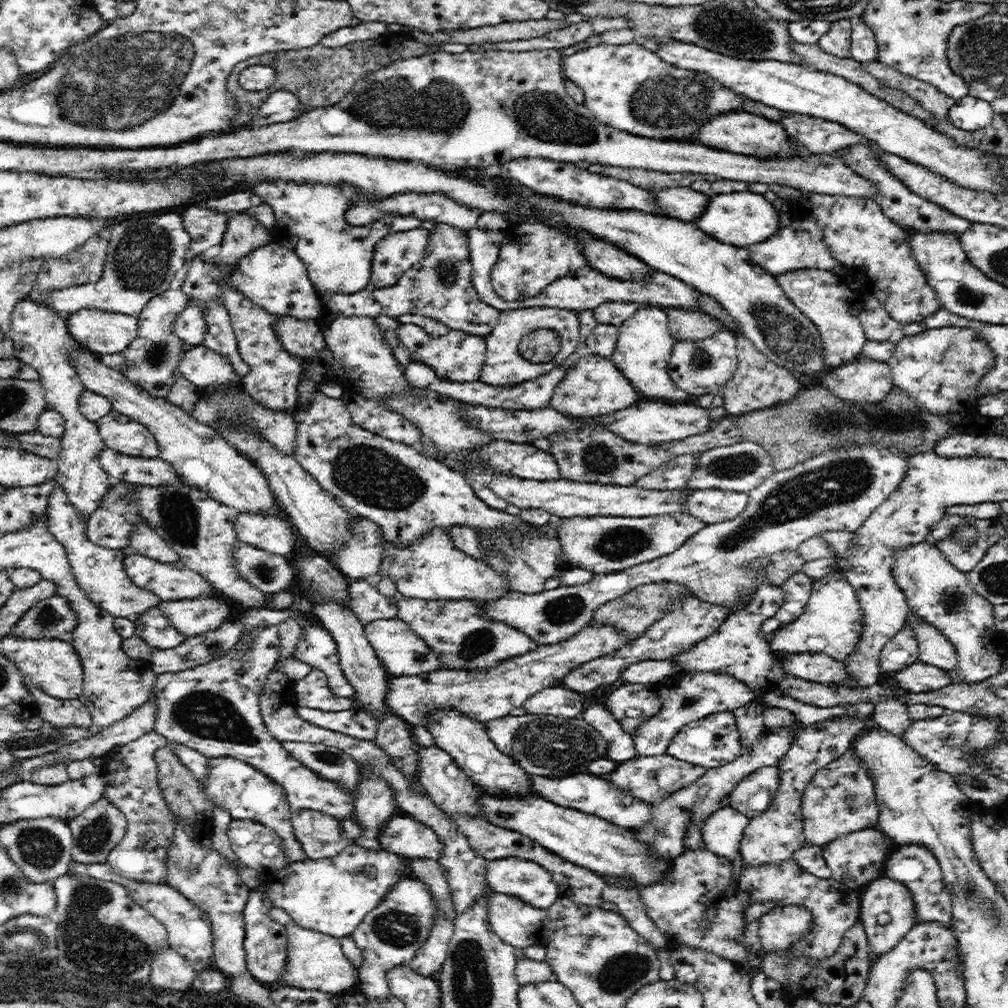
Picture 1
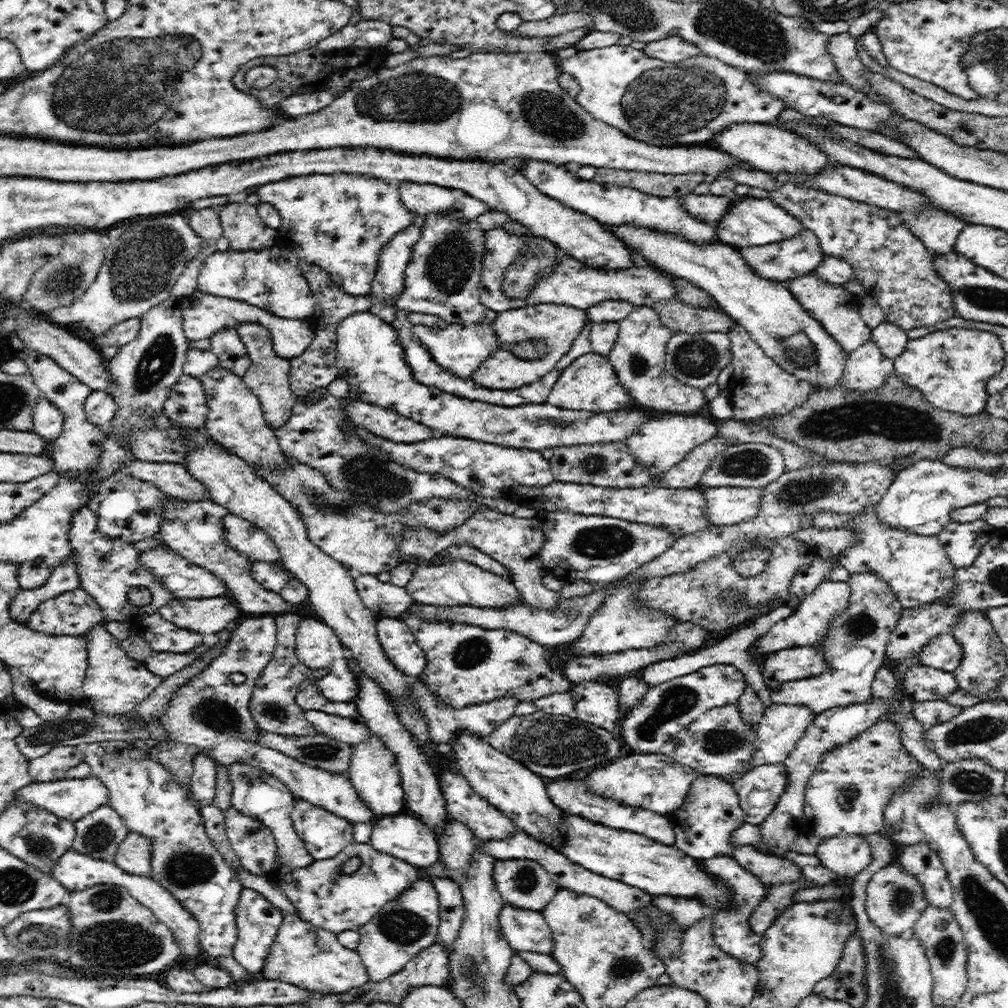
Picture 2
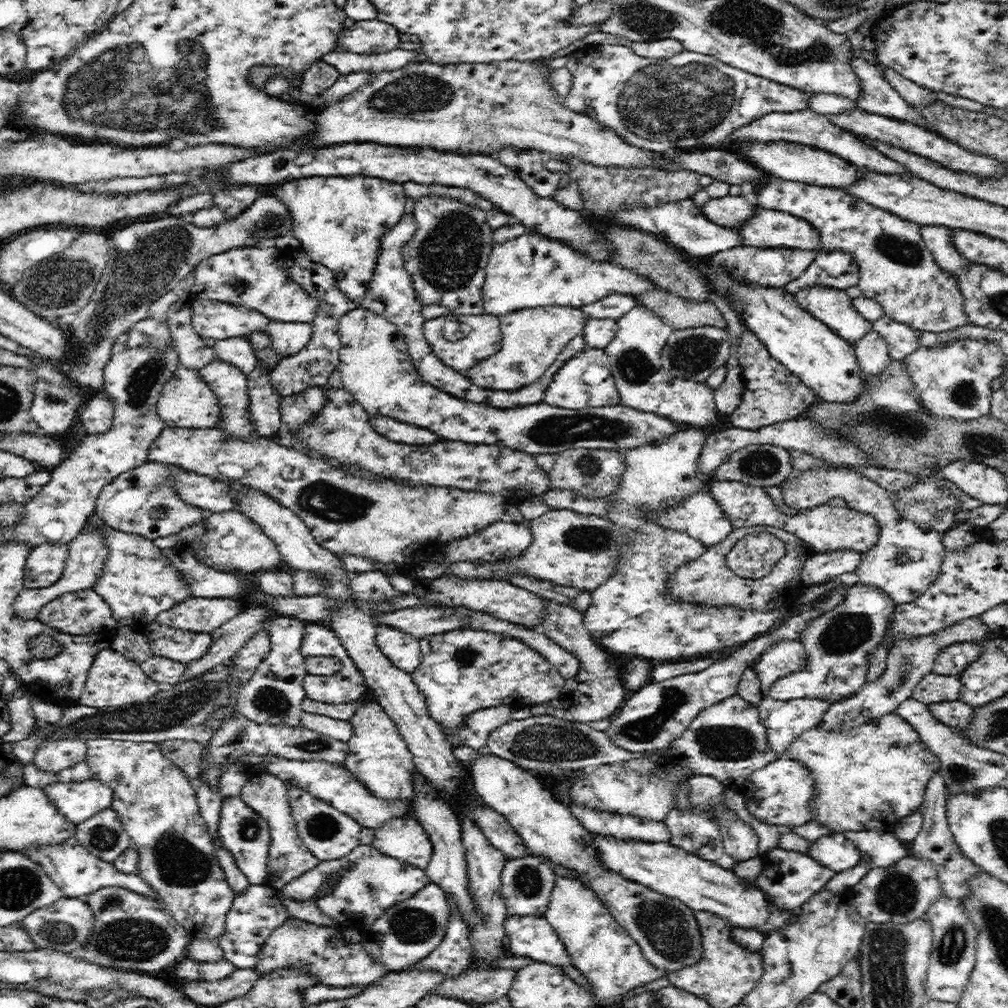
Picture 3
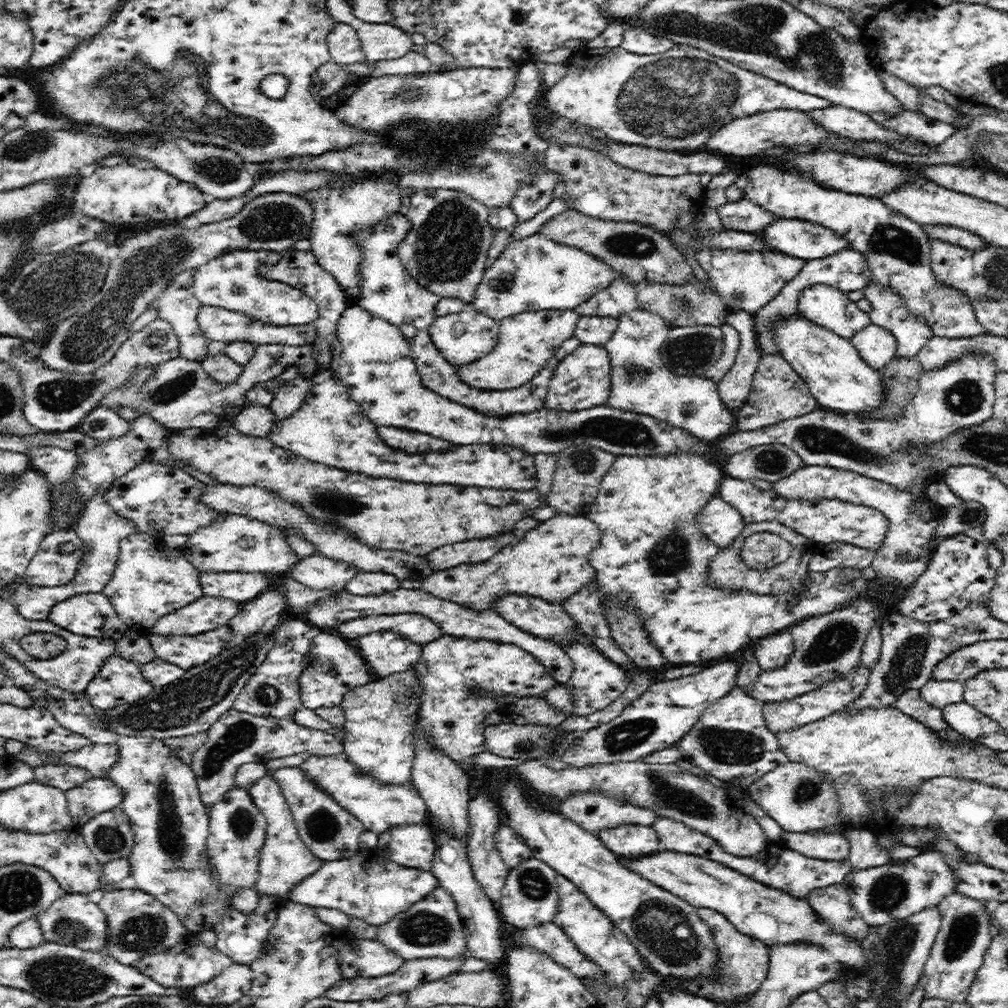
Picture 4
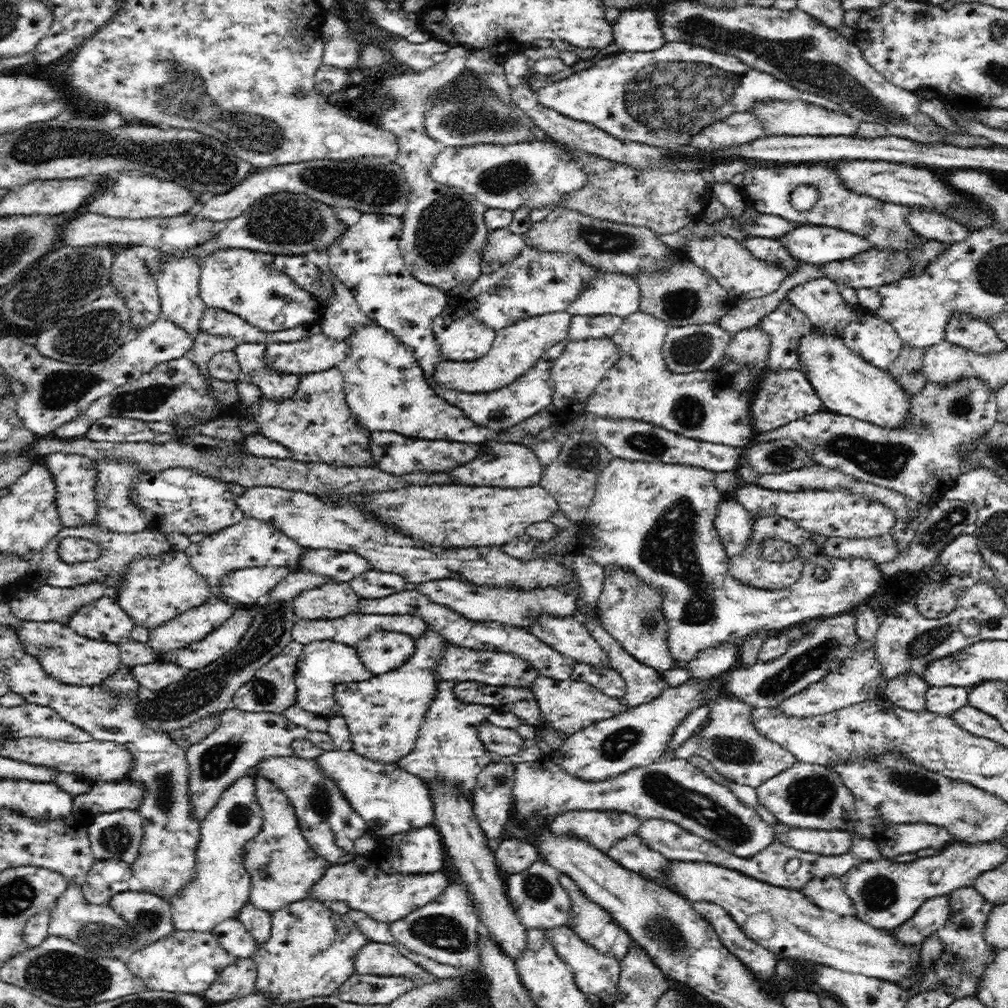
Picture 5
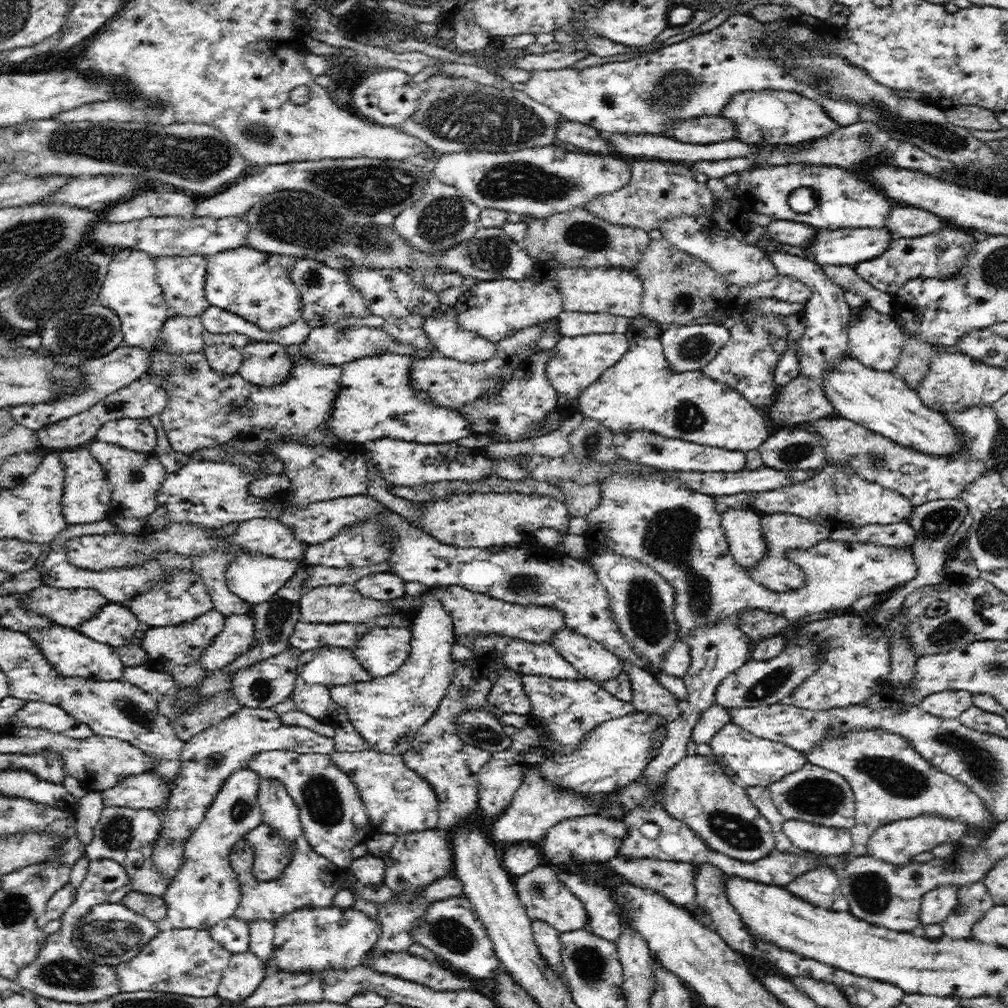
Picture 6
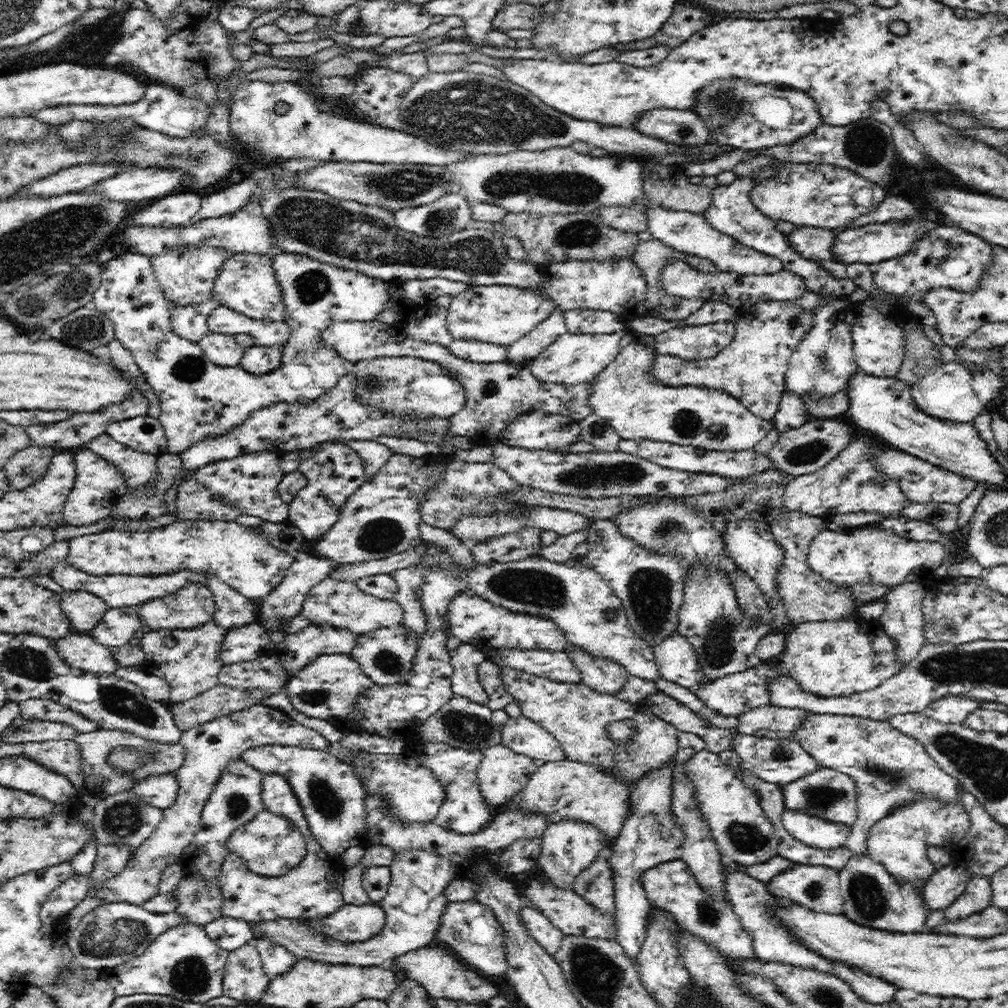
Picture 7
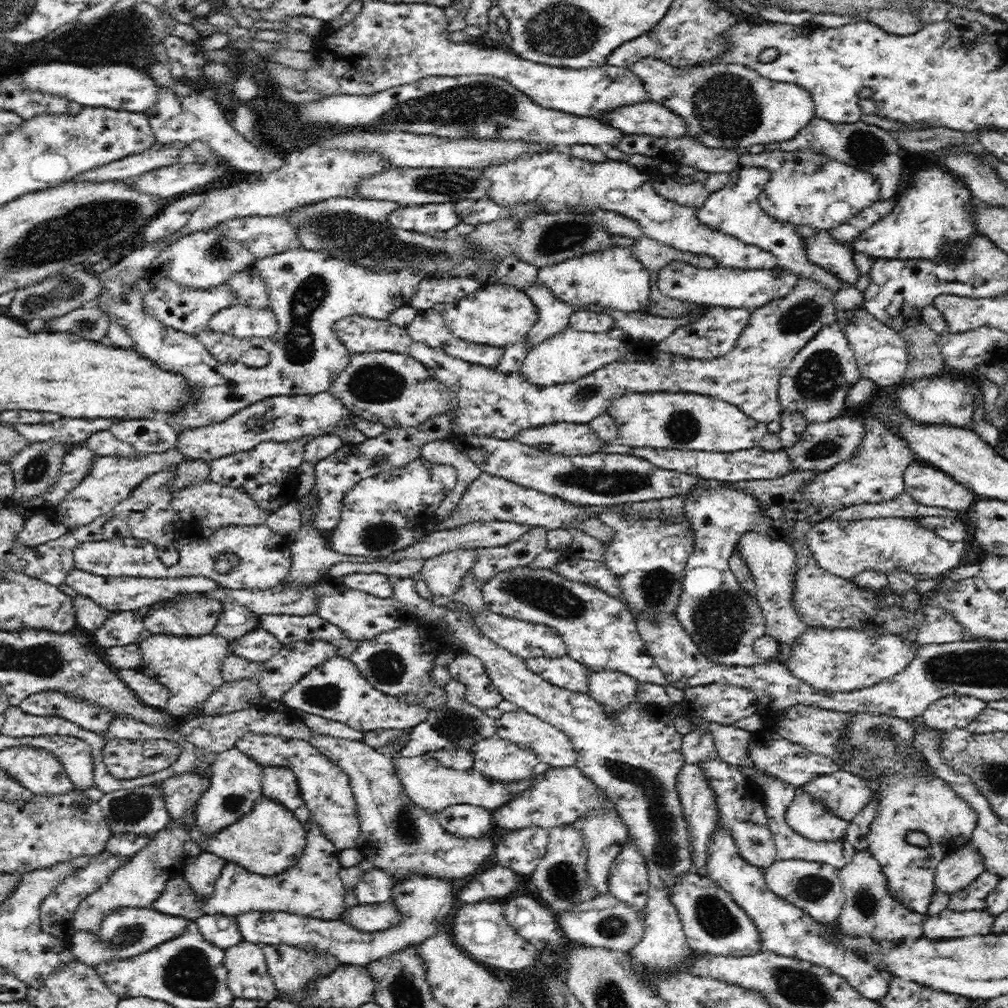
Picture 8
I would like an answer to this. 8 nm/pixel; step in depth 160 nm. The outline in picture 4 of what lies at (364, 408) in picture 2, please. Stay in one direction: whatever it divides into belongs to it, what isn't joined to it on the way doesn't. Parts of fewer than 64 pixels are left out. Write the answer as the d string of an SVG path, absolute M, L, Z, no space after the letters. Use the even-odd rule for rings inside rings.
M380 427L377 431L380 440L384 441L384 444L392 449L392 452L402 452L407 456L428 452L444 454L454 448L452 442L444 442L444 440L432 438L429 434L414 433L408 429Z

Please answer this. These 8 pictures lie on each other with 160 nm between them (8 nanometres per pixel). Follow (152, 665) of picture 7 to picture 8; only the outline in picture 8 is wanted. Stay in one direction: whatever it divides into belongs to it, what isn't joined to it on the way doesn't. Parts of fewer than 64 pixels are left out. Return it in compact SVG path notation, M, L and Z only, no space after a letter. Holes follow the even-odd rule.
M214 633L206 637L174 637L167 634L144 634L137 642L140 649L140 665L136 669L152 681L168 689L168 700L163 712L172 717L184 718L188 714L202 714L211 694L225 682L221 674L222 660L228 654L228 641Z

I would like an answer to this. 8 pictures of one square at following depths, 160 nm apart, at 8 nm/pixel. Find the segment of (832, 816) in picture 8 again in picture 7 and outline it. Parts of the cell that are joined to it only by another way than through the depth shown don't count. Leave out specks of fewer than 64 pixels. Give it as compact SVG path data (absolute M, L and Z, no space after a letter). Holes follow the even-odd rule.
M786 807L781 822L794 837L808 846L836 848L844 846L851 827L843 822L828 821L826 818L809 814L808 811Z

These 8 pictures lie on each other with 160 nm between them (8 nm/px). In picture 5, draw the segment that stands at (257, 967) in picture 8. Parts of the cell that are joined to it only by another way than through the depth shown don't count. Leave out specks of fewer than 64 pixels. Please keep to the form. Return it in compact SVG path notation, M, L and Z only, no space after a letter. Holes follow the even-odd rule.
M252 957L233 958L204 996L213 1004L235 1001L257 990L257 962Z

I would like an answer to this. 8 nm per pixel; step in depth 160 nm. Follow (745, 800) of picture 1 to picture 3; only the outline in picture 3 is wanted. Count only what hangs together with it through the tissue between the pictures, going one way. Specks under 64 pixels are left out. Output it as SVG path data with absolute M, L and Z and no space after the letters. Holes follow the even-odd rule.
M780 758L751 774L739 790L746 799L750 813L761 822L796 828L806 822L816 821L819 816L819 808L815 806L818 803L819 790L816 790L814 775L800 761Z

